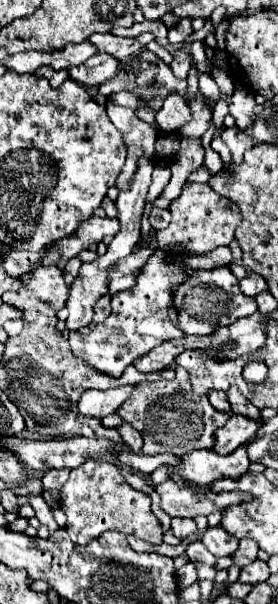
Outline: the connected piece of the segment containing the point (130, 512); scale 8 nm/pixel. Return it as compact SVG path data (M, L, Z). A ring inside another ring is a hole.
M92 459L72 469L68 481L60 489L58 505L68 517L66 531L78 545L90 543L104 531L120 531L124 535L136 535L148 543L162 543L162 525L150 509L150 497L132 489L110 461Z

